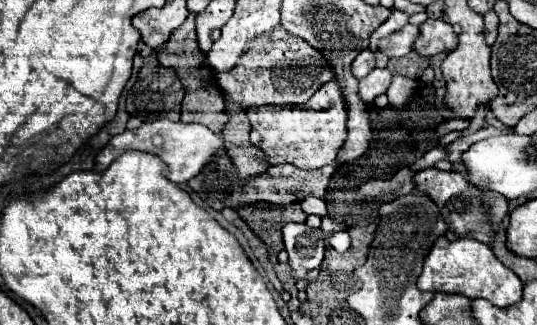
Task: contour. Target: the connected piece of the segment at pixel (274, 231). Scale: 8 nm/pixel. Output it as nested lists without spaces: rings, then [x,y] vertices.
[[[252,204],[244,206],[238,210],[240,218],[250,226],[250,230],[266,244],[268,250],[280,252],[284,250],[282,242],[282,226],[288,222],[306,222],[306,214],[300,210],[300,204],[290,204],[290,206],[272,206],[272,204]]]

